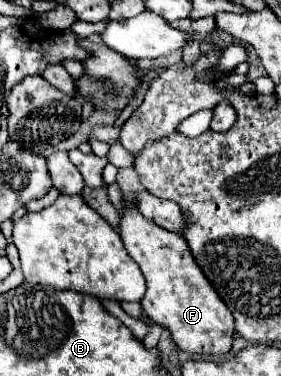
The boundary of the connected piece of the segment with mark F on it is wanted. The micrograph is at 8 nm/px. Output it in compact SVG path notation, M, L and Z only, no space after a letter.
M128 204L120 222L120 236L128 254L140 266L148 288L142 298L142 308L156 324L168 328L172 342L190 354L228 354L232 348L234 316L214 292L196 260L190 254L186 240L180 234L168 232L144 218L136 204Z

